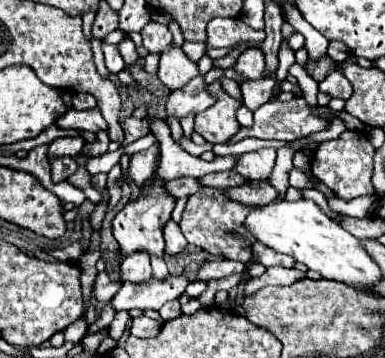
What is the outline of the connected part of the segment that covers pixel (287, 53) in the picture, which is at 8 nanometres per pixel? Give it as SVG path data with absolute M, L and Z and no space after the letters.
M287 40L281 42L281 48L279 48L279 68L277 68L277 84L273 91L273 96L281 93L280 85L287 78L289 74L289 68L295 64L295 52L289 48Z

